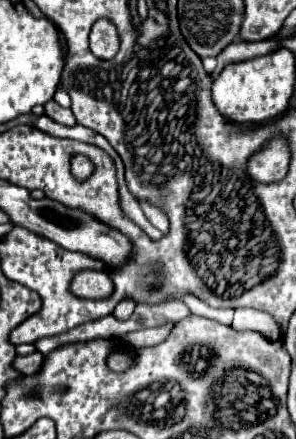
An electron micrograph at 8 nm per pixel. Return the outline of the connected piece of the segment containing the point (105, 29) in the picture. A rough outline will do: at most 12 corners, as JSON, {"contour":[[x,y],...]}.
{"contour":[[114,23],[92,25],[90,49],[98,59],[112,59],[120,41]]}

